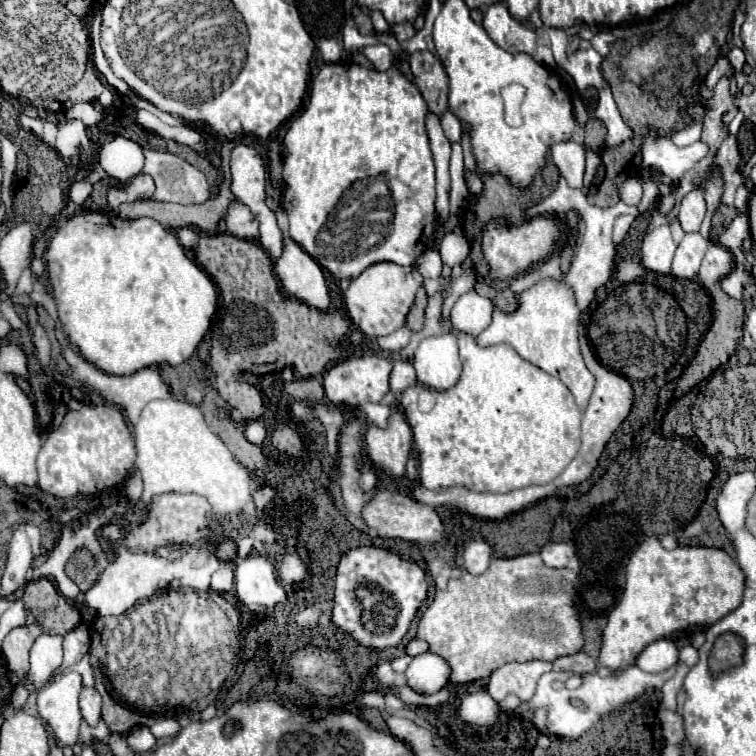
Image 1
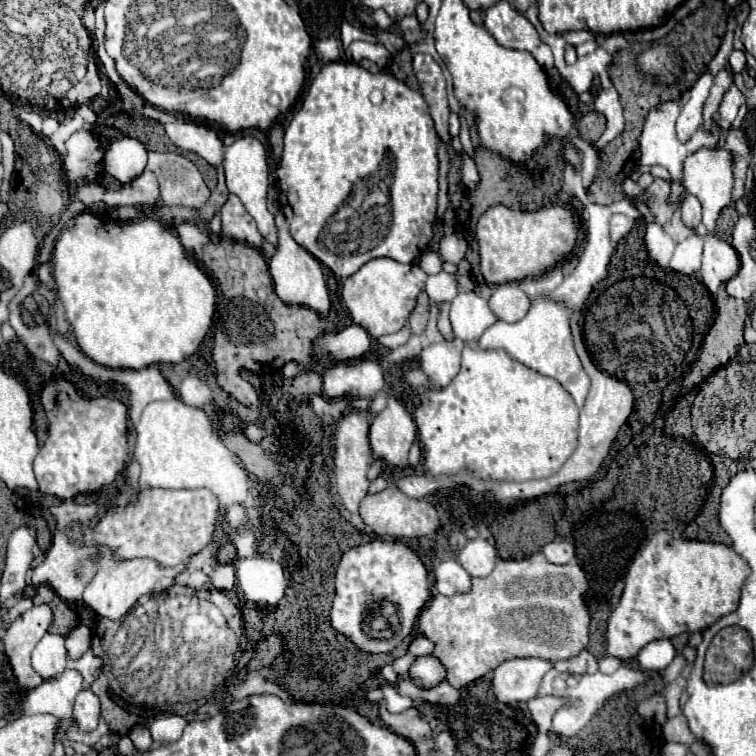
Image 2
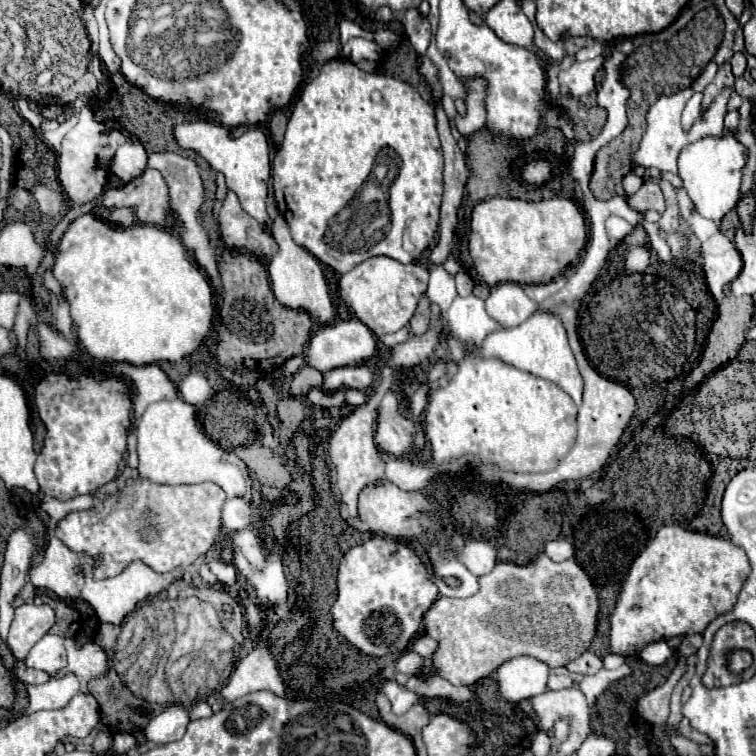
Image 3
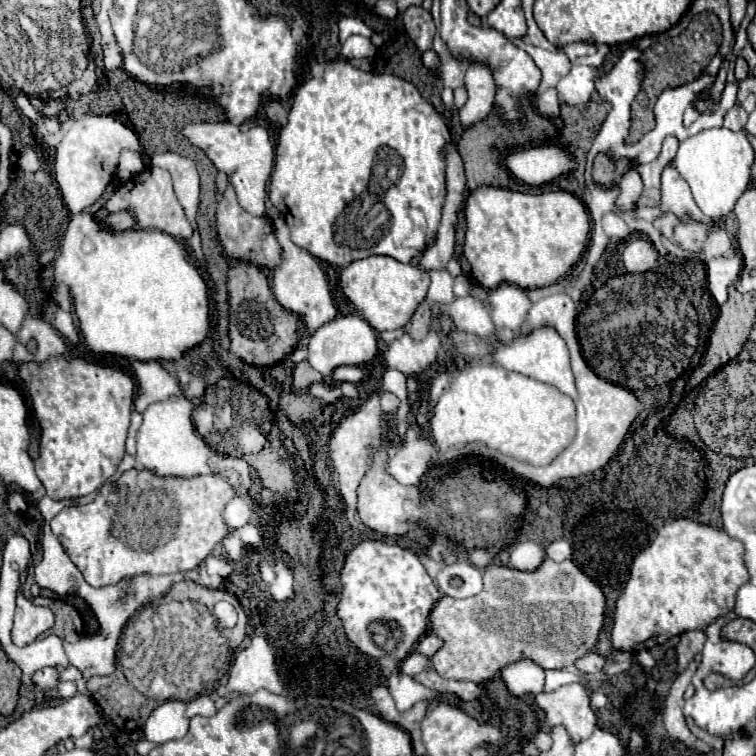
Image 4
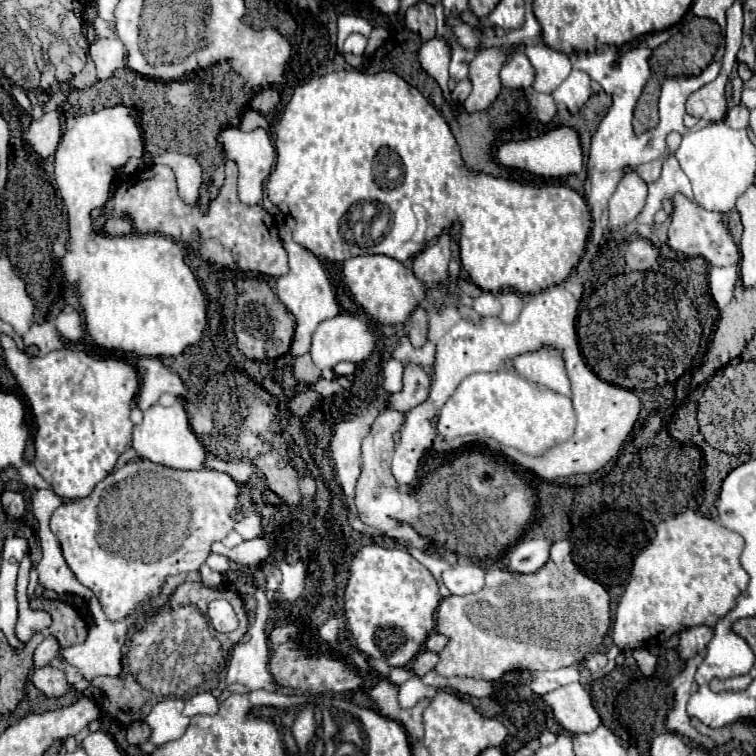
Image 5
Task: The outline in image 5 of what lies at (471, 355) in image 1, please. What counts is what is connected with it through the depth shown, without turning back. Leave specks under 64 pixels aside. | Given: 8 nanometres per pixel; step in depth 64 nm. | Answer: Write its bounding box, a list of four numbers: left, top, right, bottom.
[438,370,576,456]

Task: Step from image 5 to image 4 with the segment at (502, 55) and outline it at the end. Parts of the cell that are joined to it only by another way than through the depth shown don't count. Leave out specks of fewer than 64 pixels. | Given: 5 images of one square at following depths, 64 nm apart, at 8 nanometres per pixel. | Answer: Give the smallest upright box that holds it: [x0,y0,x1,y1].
[458,64,496,130]

